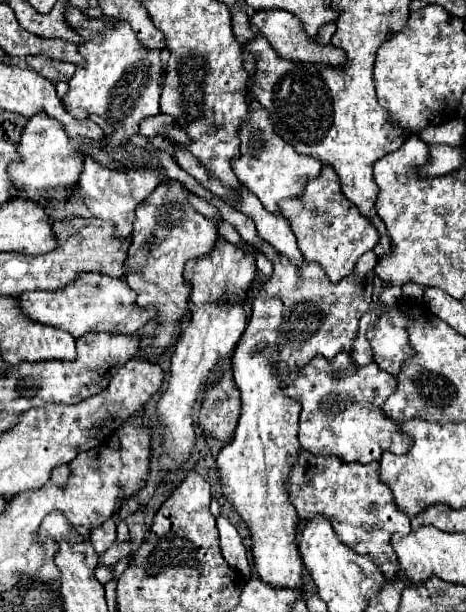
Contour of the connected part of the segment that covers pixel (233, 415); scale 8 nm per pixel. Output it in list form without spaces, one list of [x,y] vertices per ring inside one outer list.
[[[231,369],[205,389],[205,397],[199,409],[199,427],[203,433],[227,443],[235,435],[235,427],[241,415],[241,395],[235,387]]]

